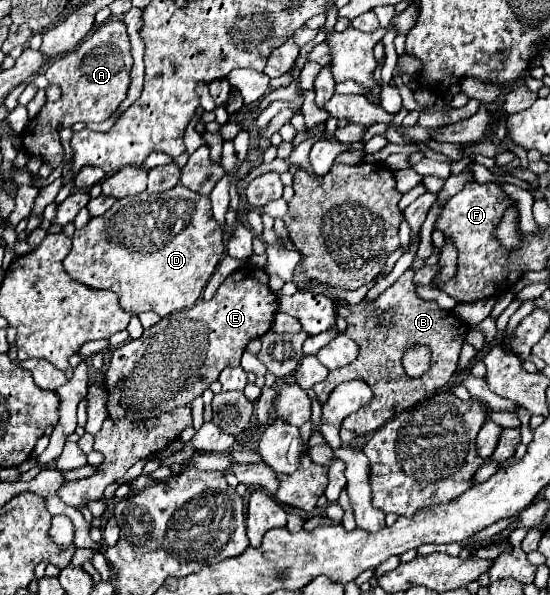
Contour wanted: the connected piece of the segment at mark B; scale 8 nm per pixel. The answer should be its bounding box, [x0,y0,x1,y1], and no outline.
[313,271,469,435]

